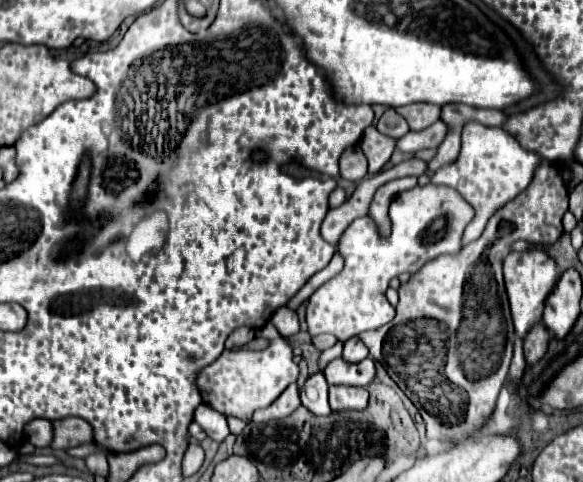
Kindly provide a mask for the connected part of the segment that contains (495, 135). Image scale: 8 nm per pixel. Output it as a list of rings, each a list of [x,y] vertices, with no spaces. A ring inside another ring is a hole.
[[[469,123],[463,129],[463,145],[459,157],[453,163],[447,163],[437,169],[431,177],[433,185],[447,185],[457,189],[465,197],[465,201],[475,209],[475,217],[463,233],[463,245],[475,241],[483,233],[489,217],[527,189],[527,185],[535,177],[541,159],[543,157],[539,153],[523,149],[519,141],[515,141],[515,137],[503,131],[501,127]]]

